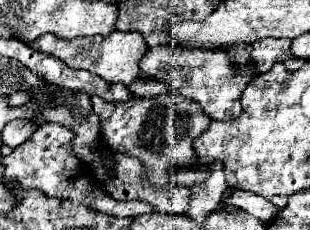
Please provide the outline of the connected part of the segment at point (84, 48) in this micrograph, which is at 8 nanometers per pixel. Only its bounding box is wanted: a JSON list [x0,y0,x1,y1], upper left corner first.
[33,31,147,85]

